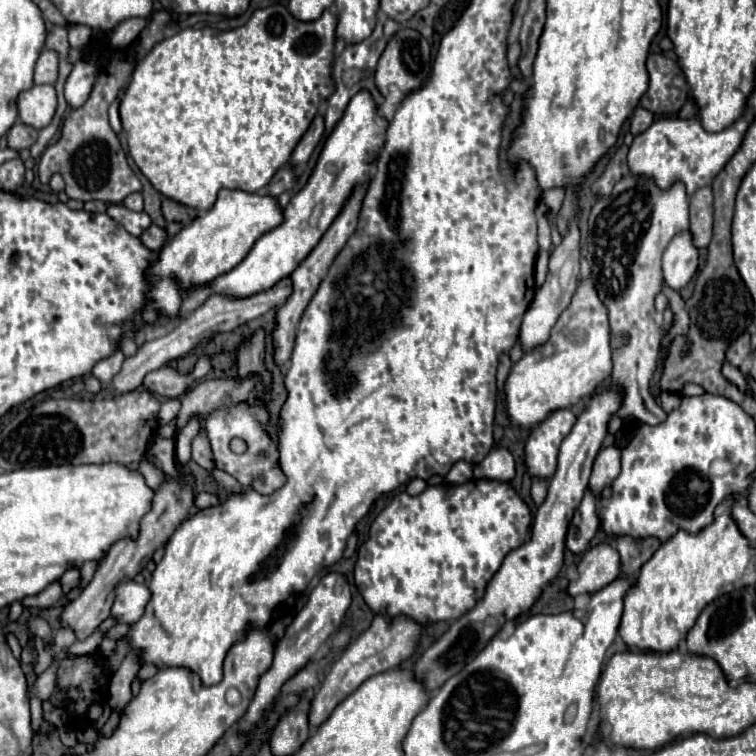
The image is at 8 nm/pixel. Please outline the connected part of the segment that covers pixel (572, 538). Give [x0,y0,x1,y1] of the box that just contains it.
[565,488,599,554]

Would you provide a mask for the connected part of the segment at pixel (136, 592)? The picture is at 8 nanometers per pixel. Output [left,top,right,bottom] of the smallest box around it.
[111,580,151,624]

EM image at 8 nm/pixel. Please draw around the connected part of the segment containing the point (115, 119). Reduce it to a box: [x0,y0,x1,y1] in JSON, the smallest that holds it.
[108,88,125,134]

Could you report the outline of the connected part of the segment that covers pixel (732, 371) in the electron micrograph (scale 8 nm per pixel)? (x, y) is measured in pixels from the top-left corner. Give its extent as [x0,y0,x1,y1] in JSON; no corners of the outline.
[721,362,749,390]

